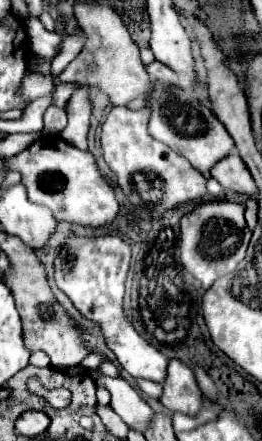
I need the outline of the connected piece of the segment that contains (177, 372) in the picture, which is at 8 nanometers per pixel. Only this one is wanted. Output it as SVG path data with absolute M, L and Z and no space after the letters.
M171 359L167 369L167 379L163 383L163 395L159 399L169 411L185 413L195 417L205 405L205 397L197 385L195 373L181 361Z

